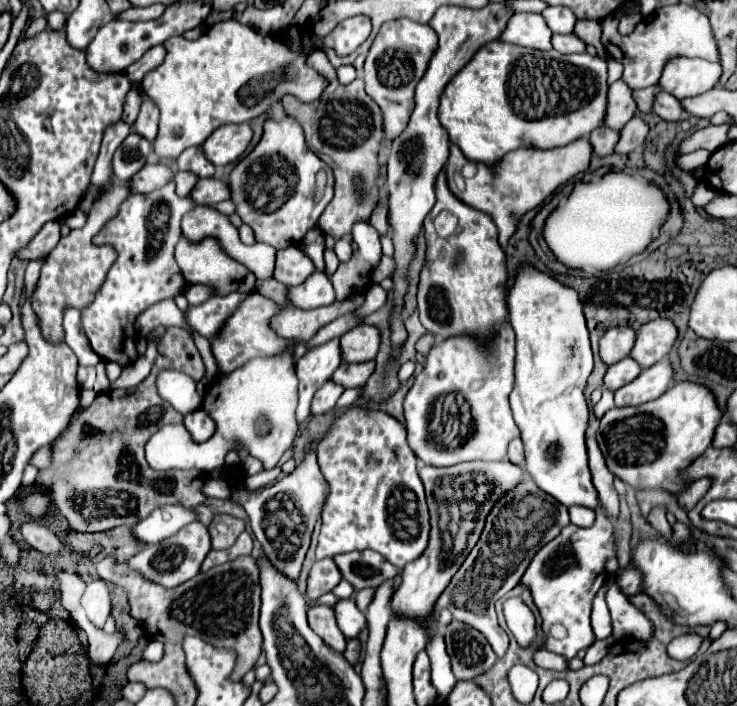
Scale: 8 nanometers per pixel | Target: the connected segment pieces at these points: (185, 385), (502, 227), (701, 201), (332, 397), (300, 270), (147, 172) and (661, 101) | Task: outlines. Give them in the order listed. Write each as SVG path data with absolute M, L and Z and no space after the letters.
M164 370L160 376L158 376L158 392L164 400L168 400L176 412L180 414L188 414L196 408L200 408L202 404L202 398L200 394L196 392L196 382L192 378L188 378L186 374L182 372L176 372L176 370Z
M586 138L574 140L562 148L552 148L552 150L518 148L514 152L504 154L504 158L492 166L478 162L476 176L462 178L462 188L460 188L460 184L456 184L456 173L461 172L461 168L468 160L455 144L451 143L449 148L450 154L444 172L450 192L470 208L476 208L494 220L494 224L498 226L498 242L502 246L508 244L508 238L512 236L510 232L516 230L516 218L542 204L544 198L548 198L558 186L566 184L570 178L584 172L592 156L592 146Z
M698 184L698 186L694 188L694 194L690 196L690 200L692 200L694 206L702 208L702 206L706 206L714 196L716 196L716 192L714 192L712 188L708 188L706 184Z
M328 380L328 382L326 382L326 384L314 394L314 398L312 398L312 406L310 406L310 412L312 412L314 416L330 412L330 410L334 408L334 404L336 404L336 400L340 398L342 392L344 392L342 386L336 386L334 382Z
M288 246L284 250L276 250L274 278L278 282L282 282L286 286L298 286L312 272L314 272L314 264L298 246Z
M146 164L132 180L130 192L132 194L148 194L162 188L168 180L174 178L174 170L164 164Z
M662 90L660 94L656 94L656 102L652 104L652 112L658 114L660 118L664 118L664 120L678 122L680 114L682 114L682 108L680 108L678 98L672 98L672 94Z

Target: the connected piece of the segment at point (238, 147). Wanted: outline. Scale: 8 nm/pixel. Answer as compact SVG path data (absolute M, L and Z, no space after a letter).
M228 124L214 130L208 136L208 142L202 144L202 150L214 166L226 166L236 162L246 152L250 140L252 130L248 124Z

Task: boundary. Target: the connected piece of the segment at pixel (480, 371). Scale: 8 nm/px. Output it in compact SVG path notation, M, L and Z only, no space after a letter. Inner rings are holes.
M508 322L500 326L500 334L492 338L492 344L474 342L472 336L456 336L436 344L426 356L422 374L416 376L414 386L410 388L404 400L404 424L408 430L408 446L414 454L430 466L452 466L472 460L504 460L510 440L520 436L510 410L508 396L514 388L514 330ZM456 392L470 404L472 410L472 438L454 450L436 448L428 440L428 414L438 396ZM426 436L426 438L422 438Z

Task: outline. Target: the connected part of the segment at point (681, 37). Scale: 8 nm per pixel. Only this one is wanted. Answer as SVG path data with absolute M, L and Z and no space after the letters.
M676 4L676 6L664 6L656 12L652 12L650 16L646 16L632 34L620 36L618 32L618 20L620 16L612 14L608 18L604 18L602 24L602 44L606 48L606 52L614 58L618 58L620 54L620 62L624 64L624 74L622 80L632 88L648 88L648 86L656 86L660 72L664 68L664 64L674 58L674 56L688 56L688 58L706 58L712 62L718 62L718 52L716 52L716 40L712 36L712 28L708 18L698 12L692 6L686 4Z

